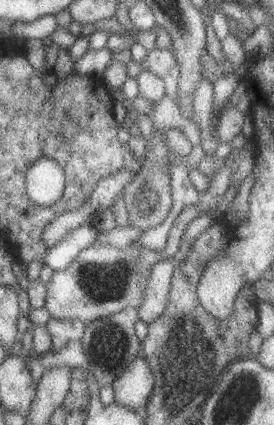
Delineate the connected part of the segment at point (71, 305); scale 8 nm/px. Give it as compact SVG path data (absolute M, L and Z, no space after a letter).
M103 238L87 245L65 269L52 272L45 284L42 308L53 320L78 320L84 325L127 306L137 311L151 269L137 261L140 253L147 252L138 240L136 245L128 243L120 248L109 245Z

